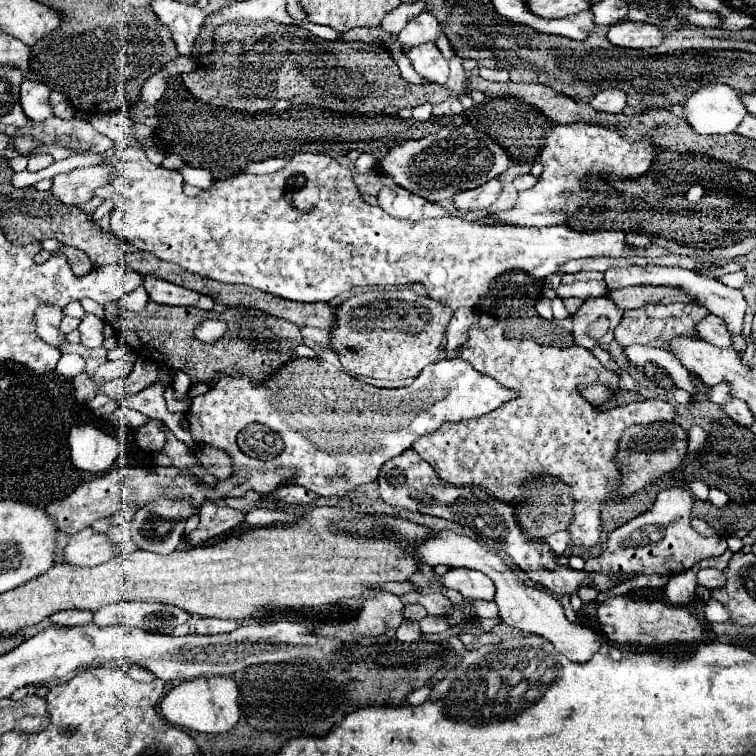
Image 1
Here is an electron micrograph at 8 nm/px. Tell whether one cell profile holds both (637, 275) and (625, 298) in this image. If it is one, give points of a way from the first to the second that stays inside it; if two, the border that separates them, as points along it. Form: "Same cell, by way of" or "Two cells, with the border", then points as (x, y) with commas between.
Two cells, with the border (607, 291), (615, 291), (633, 286), (668, 286), (678, 288), (690, 294), (694, 301)

